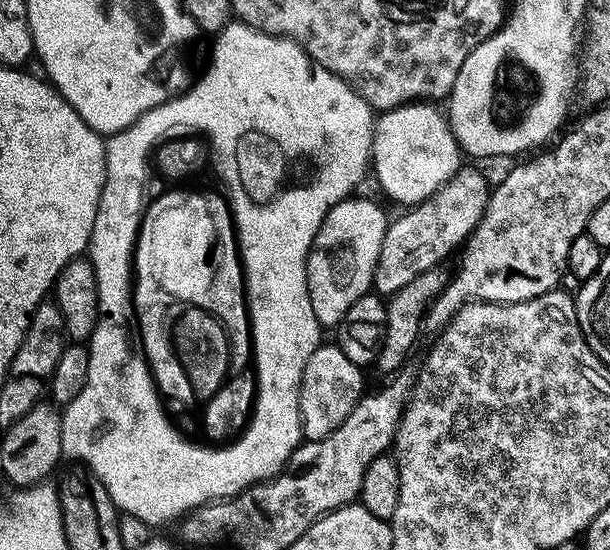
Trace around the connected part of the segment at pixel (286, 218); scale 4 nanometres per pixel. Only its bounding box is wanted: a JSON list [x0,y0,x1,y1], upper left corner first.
[62,23,376,527]

